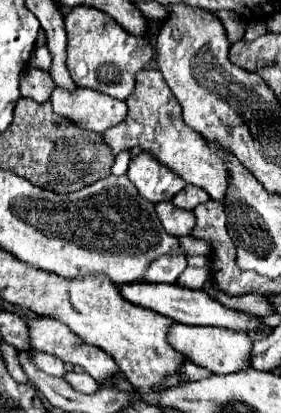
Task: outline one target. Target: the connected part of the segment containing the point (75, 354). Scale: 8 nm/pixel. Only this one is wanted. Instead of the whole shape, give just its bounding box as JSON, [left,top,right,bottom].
[28,318,120,384]

